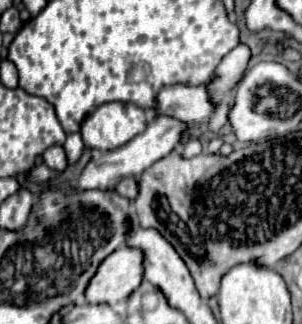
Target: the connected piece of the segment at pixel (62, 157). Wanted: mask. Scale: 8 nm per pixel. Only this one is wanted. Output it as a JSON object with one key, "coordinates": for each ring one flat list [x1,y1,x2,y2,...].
{"coordinates":[[51,146,42,155,44,163,52,170,63,172,67,167,66,154,62,146]]}

